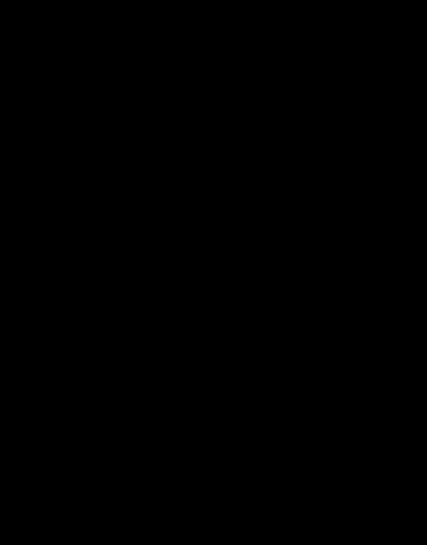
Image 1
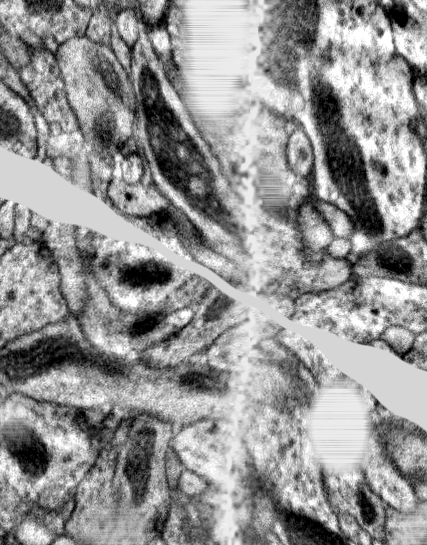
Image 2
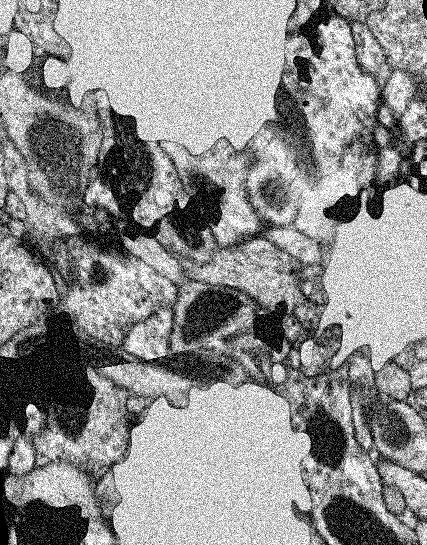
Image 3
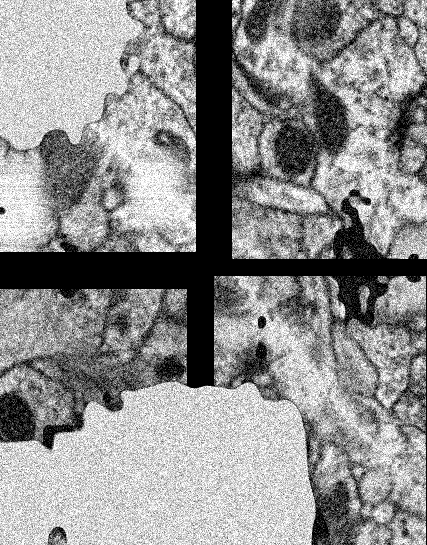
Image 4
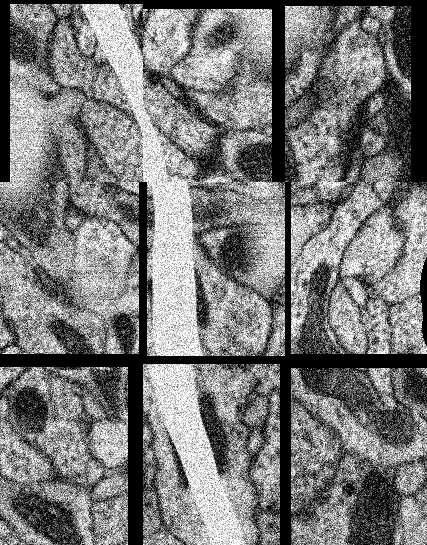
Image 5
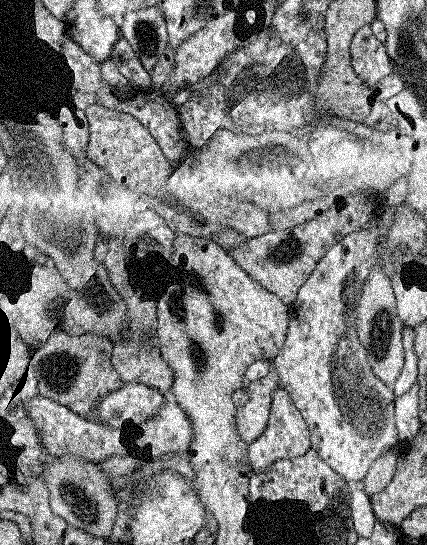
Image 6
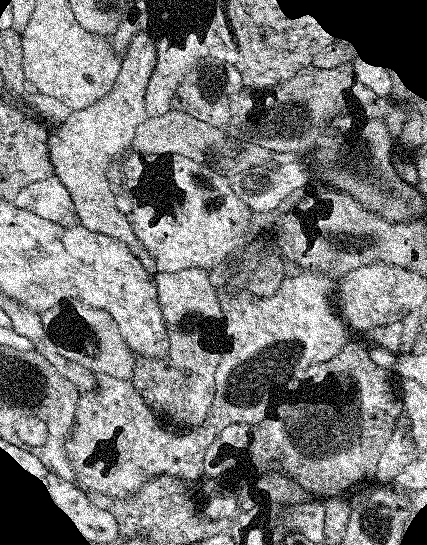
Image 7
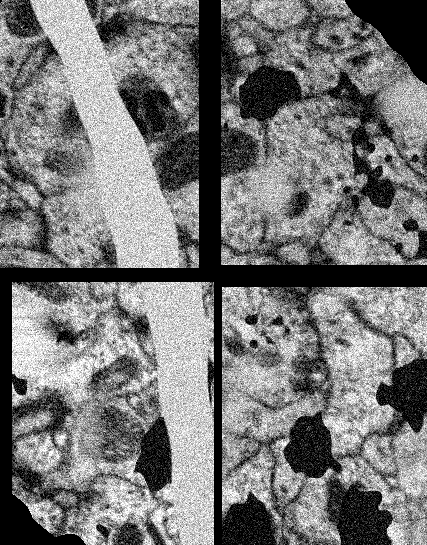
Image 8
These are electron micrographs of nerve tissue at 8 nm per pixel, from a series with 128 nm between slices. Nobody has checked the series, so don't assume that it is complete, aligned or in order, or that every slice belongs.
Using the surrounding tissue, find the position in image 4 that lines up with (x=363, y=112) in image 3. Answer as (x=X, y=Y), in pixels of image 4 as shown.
(x=405, y=98)

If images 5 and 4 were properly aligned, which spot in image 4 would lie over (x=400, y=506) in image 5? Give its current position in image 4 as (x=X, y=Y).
(x=362, y=512)

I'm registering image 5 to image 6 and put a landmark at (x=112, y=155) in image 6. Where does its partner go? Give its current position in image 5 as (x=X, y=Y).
(x=106, y=148)

